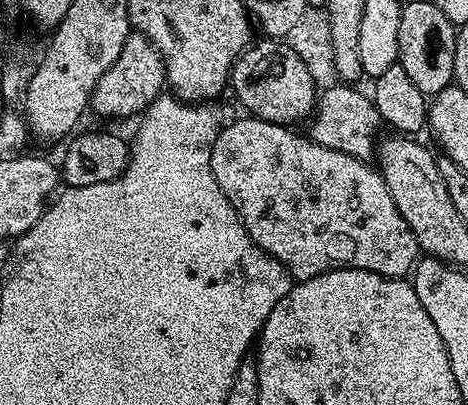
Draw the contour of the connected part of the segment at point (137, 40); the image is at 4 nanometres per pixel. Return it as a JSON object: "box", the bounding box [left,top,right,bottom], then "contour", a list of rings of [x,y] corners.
{"box":[89,30,166,120],"contour":[[[133,30],[125,40],[117,61],[103,74],[103,78],[99,78],[99,82],[95,82],[95,90],[91,94],[89,103],[92,111],[97,111],[101,116],[110,116],[113,120],[121,120],[124,116],[136,117],[144,113],[145,107],[156,96],[162,95],[166,84],[161,55],[143,33]]]}

